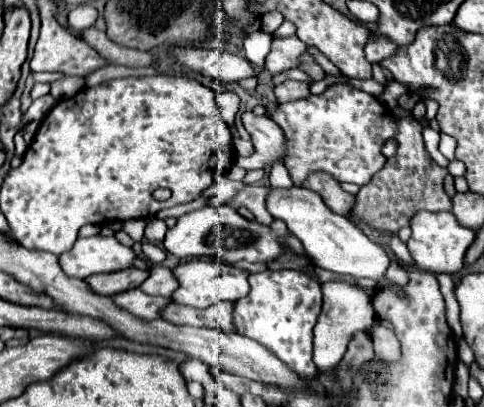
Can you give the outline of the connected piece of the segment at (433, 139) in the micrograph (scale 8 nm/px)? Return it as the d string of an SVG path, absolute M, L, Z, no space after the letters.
M427 127L427 129L423 131L423 139L425 139L425 149L427 149L427 153L433 157L433 161L435 161L437 165L441 165L441 167L447 167L447 165L449 165L449 159L445 159L445 157L441 155L441 151L439 151L439 133L437 133L435 129Z

